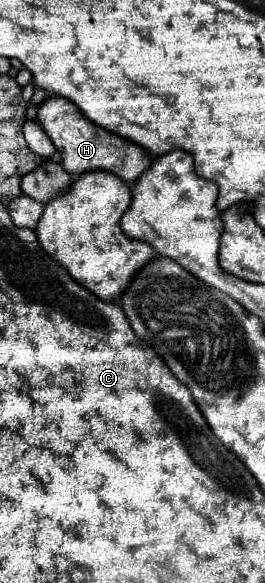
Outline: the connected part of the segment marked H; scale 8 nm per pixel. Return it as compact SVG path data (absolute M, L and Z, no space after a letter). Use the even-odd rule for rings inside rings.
M65 97L45 99L39 107L37 121L51 137L53 145L61 153L61 163L65 171L69 171L71 175L81 175L87 171L109 171L125 179L127 183L135 183L151 165L151 155L145 149L105 131L103 127L97 127L95 123L85 119L85 115Z

